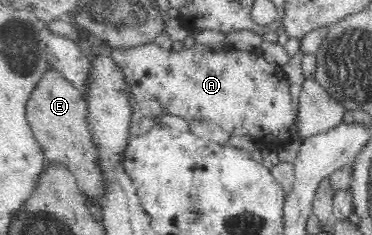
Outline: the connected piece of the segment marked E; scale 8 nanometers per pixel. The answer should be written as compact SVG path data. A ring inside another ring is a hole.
M48 69L30 96L27 109L27 121L30 121L34 138L42 145L46 159L52 161L53 167L66 167L68 172L77 179L83 198L90 199L94 201L94 205L104 208L104 197L108 197L112 185L104 163L110 162L104 162L100 144L94 142L94 130L90 124L87 100L74 85L64 80L60 74Z

